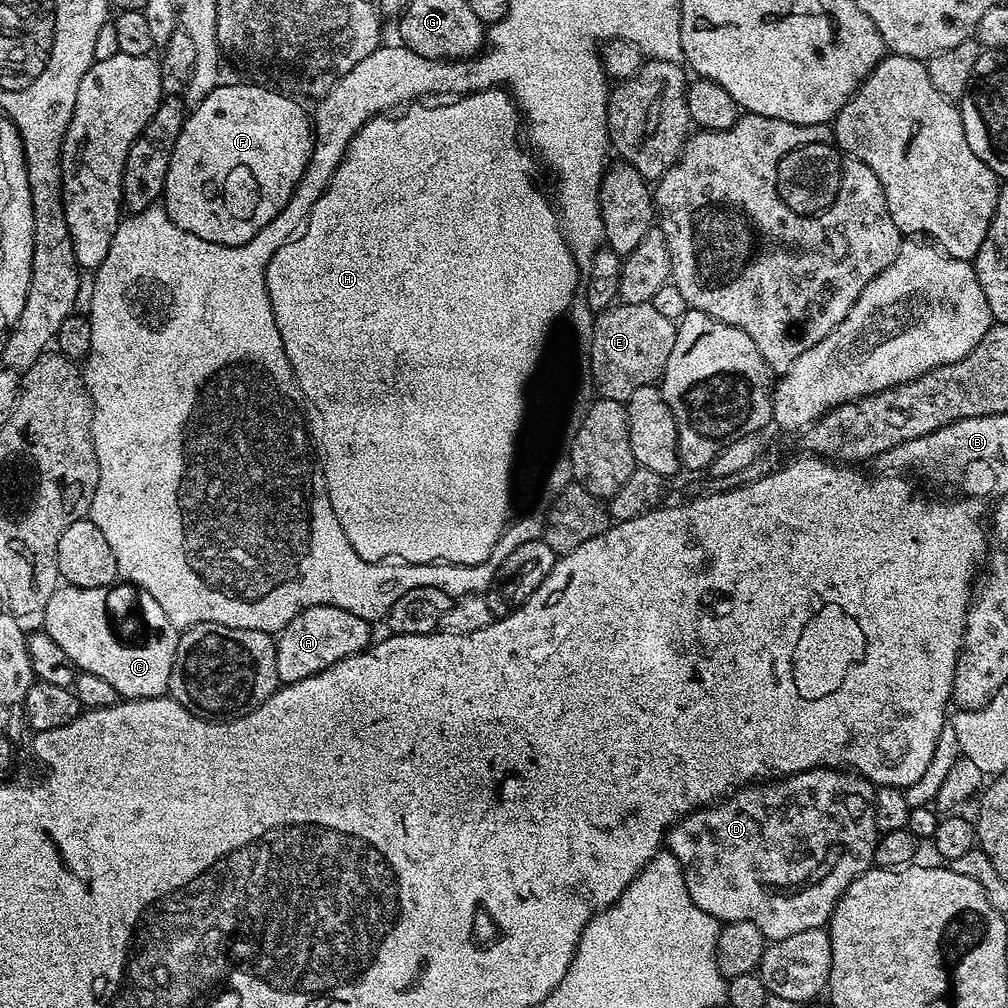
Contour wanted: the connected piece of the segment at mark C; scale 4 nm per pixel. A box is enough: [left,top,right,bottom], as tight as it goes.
[42,582,180,700]

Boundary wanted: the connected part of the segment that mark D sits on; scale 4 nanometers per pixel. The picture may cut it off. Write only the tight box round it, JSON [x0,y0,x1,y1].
[666,768,878,942]

